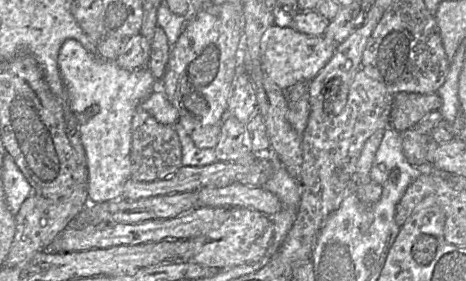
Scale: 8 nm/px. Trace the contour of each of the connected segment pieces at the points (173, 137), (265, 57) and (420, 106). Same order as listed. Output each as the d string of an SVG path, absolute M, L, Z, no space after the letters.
M146 110L136 111L131 124L131 178L150 182L173 175L182 166L182 149L173 126L159 123Z
M273 25L261 40L261 64L265 73L281 89L287 90L296 83L309 83L332 58L337 44L324 35L311 36L291 26Z
M400 92L393 95L392 100L390 127L400 133L412 129L421 119L439 110L442 105L438 93Z

